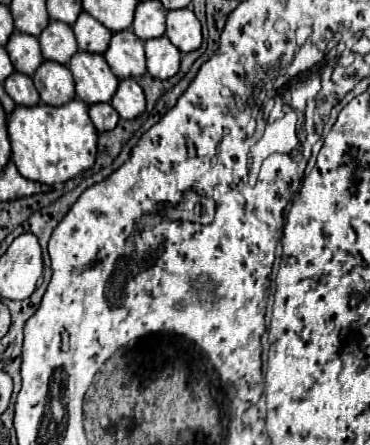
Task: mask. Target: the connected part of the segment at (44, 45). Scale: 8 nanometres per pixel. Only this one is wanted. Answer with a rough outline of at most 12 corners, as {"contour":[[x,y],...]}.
{"contour":[[51,21],[39,35],[45,59],[67,65],[77,53],[71,25]]}

